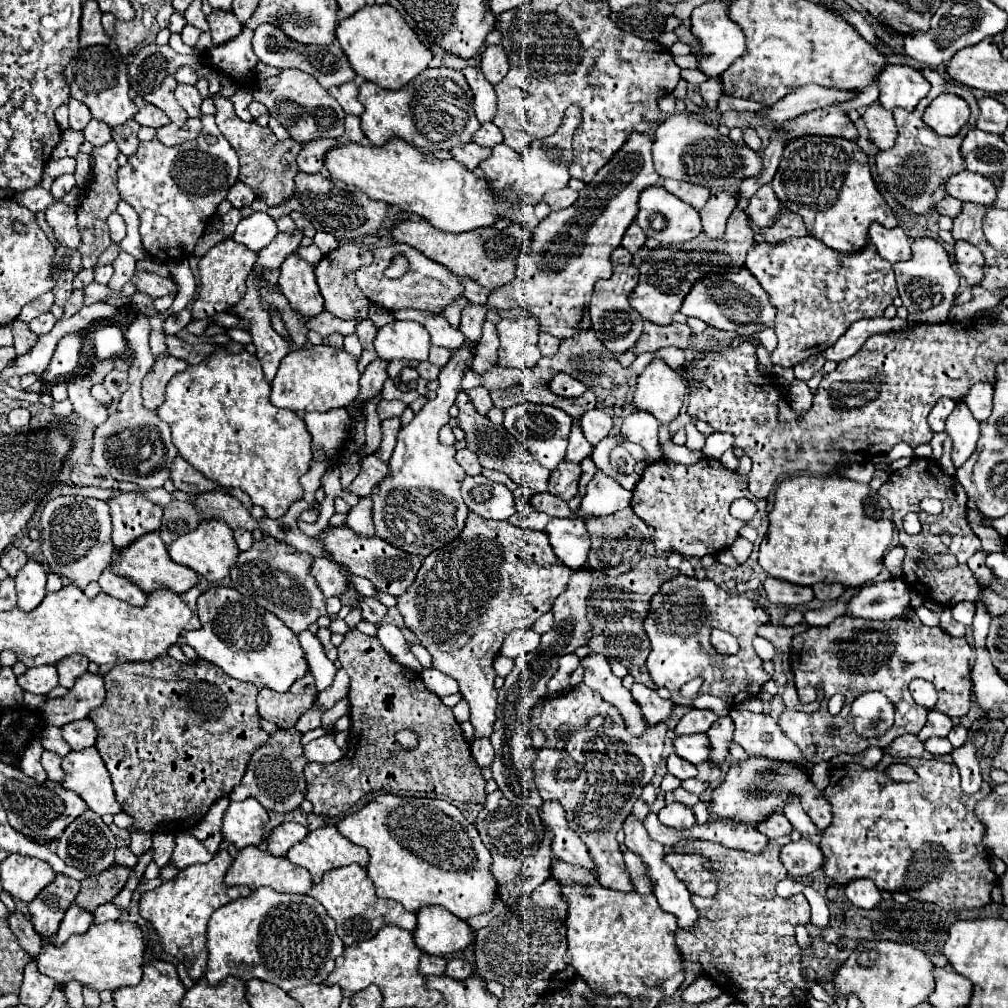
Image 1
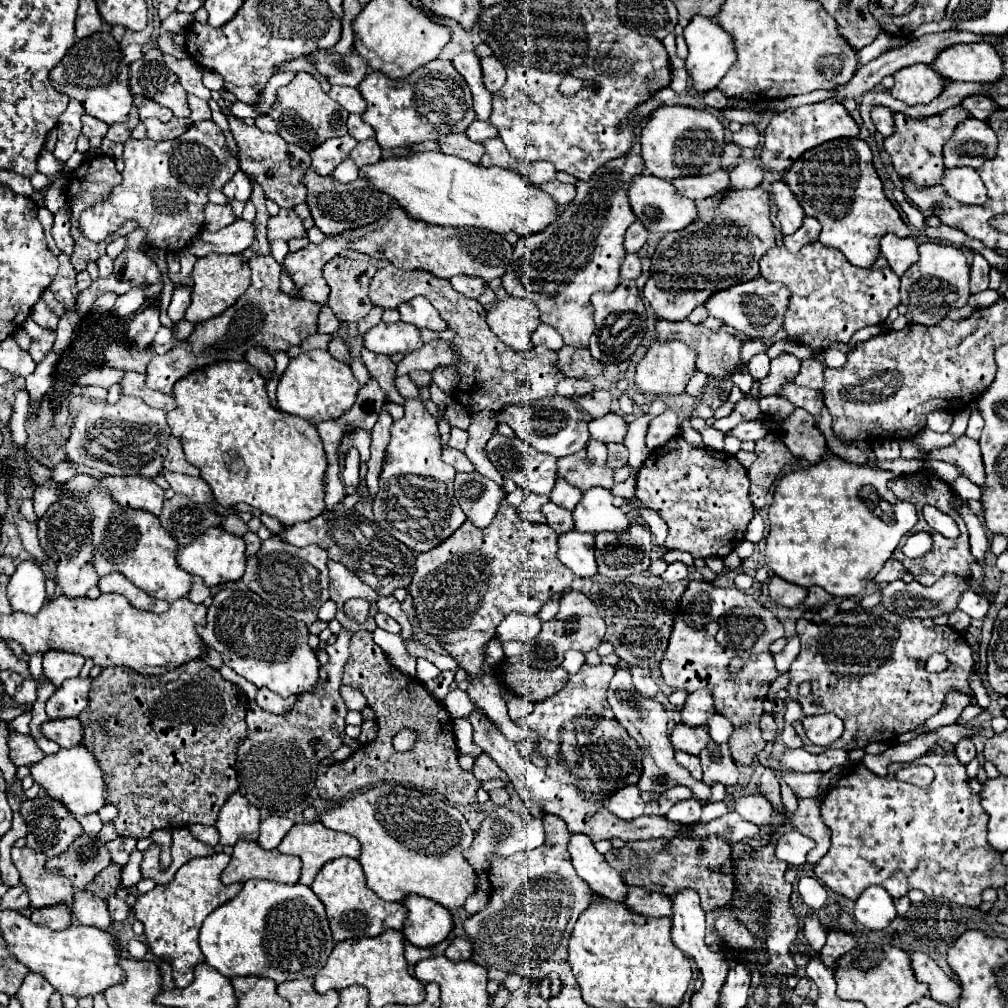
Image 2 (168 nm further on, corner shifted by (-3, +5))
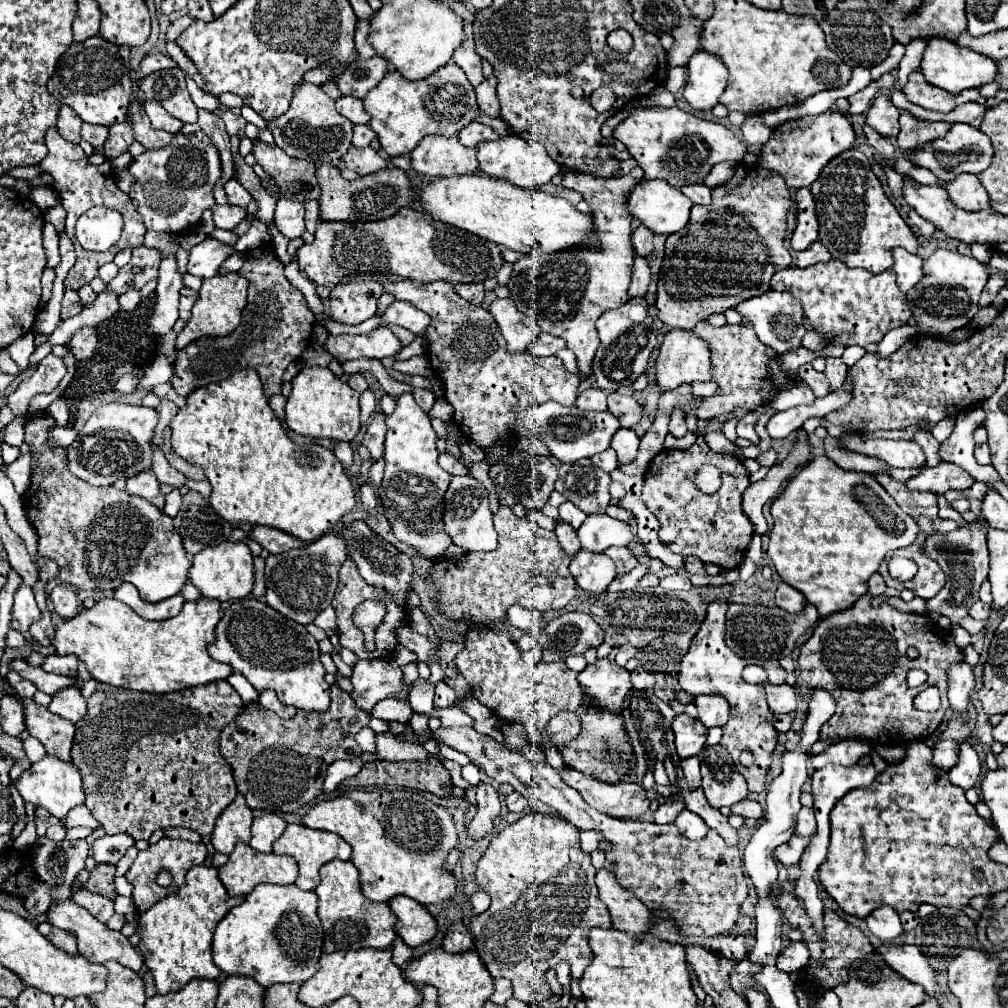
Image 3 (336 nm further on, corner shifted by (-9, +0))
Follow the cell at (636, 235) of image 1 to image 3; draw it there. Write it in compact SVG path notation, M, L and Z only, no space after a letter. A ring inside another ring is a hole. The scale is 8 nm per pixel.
M638 225L632 233L632 245L636 255L646 257L652 251L652 239L654 239L654 233L650 233L650 229L646 229L644 225Z

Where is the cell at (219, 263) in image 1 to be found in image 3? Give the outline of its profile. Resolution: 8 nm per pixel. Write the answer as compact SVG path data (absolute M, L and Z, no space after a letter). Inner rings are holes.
M226 273L226 275L214 275L210 279L202 281L202 287L198 291L198 301L192 307L192 319L186 323L186 327L178 333L176 349L184 349L188 343L196 341L198 337L212 335L220 337L238 327L240 313L246 305L246 295L248 295L248 279L238 275L238 273Z

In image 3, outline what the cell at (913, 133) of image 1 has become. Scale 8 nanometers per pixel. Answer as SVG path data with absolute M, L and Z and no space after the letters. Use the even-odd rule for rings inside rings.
M910 113L900 115L900 133L898 133L898 149L902 155L914 155L922 145L944 137L950 131L950 123L930 123L912 117Z

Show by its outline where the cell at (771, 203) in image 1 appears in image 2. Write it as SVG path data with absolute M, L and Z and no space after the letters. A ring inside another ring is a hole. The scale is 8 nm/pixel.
M774 182L772 184L772 200L778 208L778 220L782 226L782 234L792 234L796 232L796 228L800 228L802 220L804 220L804 210L800 208L800 202L796 200L796 196L792 194L792 190L788 188L788 184Z

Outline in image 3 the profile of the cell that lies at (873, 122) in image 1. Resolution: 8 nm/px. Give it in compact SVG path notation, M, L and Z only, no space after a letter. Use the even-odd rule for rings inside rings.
M878 95L866 113L866 123L882 137L896 137L900 131L898 115L900 113L892 105L892 101L886 95Z

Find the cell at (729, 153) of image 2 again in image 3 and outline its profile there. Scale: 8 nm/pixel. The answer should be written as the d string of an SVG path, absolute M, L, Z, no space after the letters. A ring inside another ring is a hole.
M732 161L718 163L718 165L714 165L714 167L712 167L712 171L710 171L710 173L708 173L708 177L704 179L704 183L706 183L706 185L710 185L710 187L714 189L714 187L722 185L726 179L730 179L730 177L734 175L734 171L736 171L736 163L732 163Z

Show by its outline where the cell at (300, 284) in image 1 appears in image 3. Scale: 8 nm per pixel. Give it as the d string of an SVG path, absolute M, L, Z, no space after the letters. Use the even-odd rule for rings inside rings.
M402 207L396 215L390 219L374 221L374 223L344 223L344 221L320 221L318 231L314 235L312 245L302 245L298 249L298 263L300 273L310 279L316 285L316 291L320 299L328 299L330 289L342 279L342 275L352 273L394 273L404 279L420 281L420 283L432 283L432 281L448 281L448 283L476 283L484 281L488 277L496 277L500 267L504 265L502 251L496 243L490 243L478 235L472 235L468 231L462 231L458 227L450 227L446 223L434 221L424 213L418 213L410 207Z

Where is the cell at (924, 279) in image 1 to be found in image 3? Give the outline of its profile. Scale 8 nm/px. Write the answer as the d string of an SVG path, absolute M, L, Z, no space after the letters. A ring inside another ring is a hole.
M938 249L924 261L924 277L908 291L908 303L916 319L916 331L922 335L934 335L934 337L948 337L952 331L966 327L974 315L980 311L978 299L988 281L988 269L974 257L964 257L958 251Z

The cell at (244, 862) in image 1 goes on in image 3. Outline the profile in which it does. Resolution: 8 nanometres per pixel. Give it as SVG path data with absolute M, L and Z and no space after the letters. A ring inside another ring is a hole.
M238 843L228 863L220 867L220 879L230 895L248 895L260 883L290 885L298 877L298 863L286 855L266 855L246 843Z

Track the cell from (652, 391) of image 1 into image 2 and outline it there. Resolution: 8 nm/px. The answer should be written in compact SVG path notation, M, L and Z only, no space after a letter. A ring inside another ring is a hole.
M678 340L654 342L648 348L646 356L640 360L640 364L636 366L636 386L644 394L656 394L656 396L682 394L694 370L696 370L696 350L694 348Z

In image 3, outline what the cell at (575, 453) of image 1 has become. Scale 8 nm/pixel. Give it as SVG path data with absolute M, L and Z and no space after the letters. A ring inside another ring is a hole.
M582 459L576 463L560 465L556 491L586 513L602 513L610 503L610 483L612 481L608 473L594 467L590 459Z

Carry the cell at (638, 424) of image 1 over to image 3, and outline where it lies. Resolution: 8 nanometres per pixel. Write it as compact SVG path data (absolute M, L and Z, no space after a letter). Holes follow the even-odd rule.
M676 407L672 411L672 419L670 419L670 433L674 437L684 437L686 435L686 423L684 423L684 411L680 407Z

